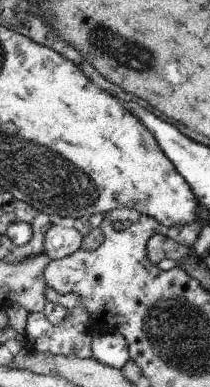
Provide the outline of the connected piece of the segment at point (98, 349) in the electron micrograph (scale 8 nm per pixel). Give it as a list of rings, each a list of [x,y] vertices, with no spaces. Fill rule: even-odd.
[[[116,333],[94,335],[92,337],[92,359],[120,371],[124,367],[124,363],[130,361],[126,339]]]

